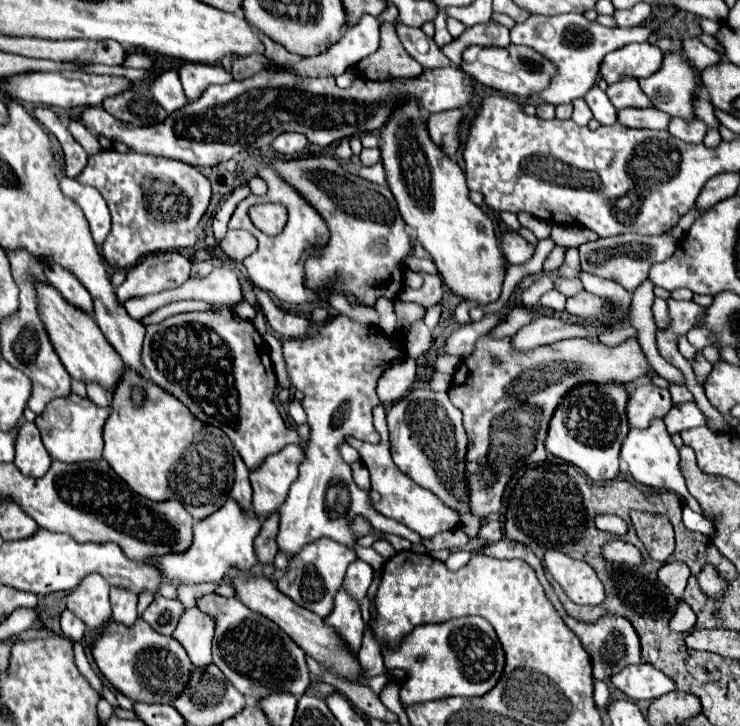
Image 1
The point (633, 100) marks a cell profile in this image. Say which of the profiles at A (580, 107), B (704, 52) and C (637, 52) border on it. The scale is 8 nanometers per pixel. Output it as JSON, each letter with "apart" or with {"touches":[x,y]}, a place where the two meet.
{"A":"apart","B":"apart","C":{"touches":[622,78]}}

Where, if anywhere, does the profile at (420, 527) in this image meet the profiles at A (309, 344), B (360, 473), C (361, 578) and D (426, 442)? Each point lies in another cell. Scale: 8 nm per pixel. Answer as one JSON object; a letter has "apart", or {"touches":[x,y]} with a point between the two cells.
{"A":{"touches":[396,521]},"B":{"touches":[368,472]},"C":"apart","D":{"touches":[427,490]}}

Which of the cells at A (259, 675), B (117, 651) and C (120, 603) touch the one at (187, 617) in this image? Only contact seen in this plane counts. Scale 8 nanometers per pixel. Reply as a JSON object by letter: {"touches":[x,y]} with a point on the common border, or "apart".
{"A":{"touches":[214,629]},"B":{"touches":[183,648]},"C":"apart"}

